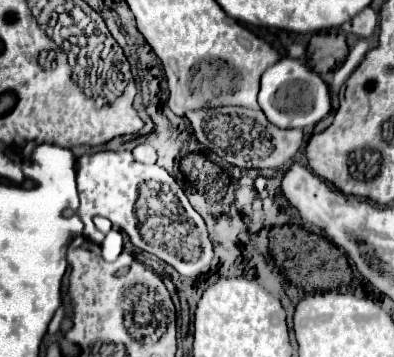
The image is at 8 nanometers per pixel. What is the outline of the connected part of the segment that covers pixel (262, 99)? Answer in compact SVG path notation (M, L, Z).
M282 58L262 74L258 104L274 126L306 128L318 124L330 112L330 94L322 78L310 72L308 66L296 58Z

